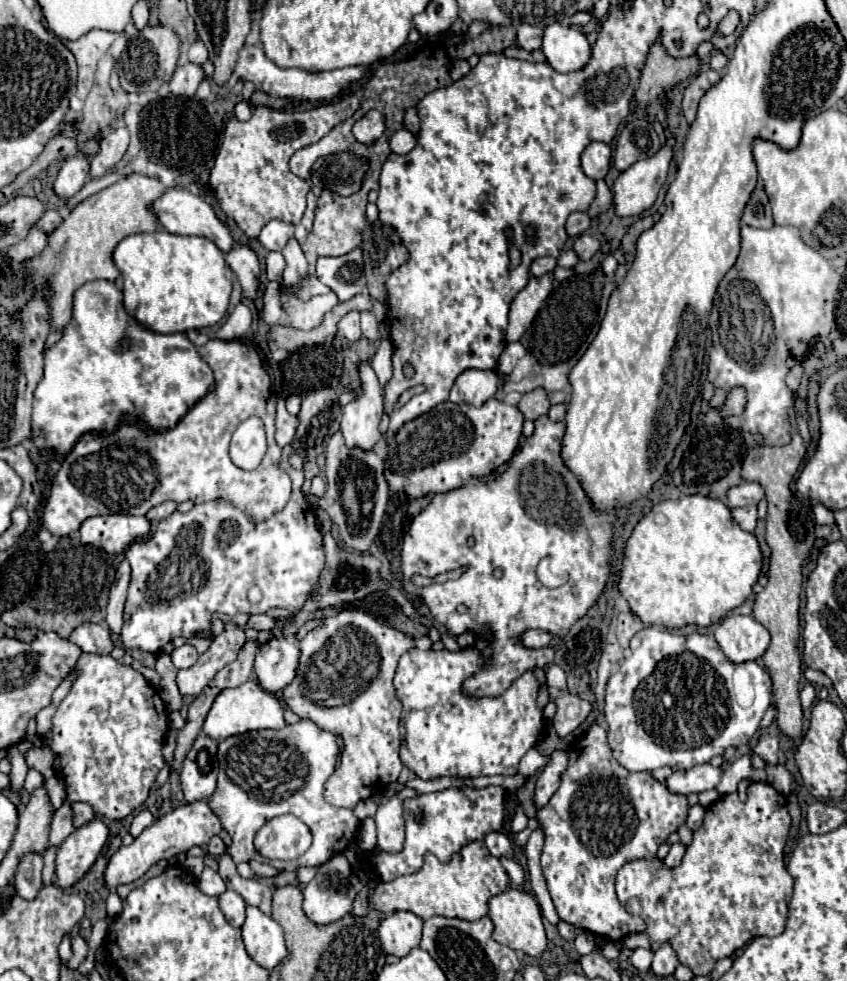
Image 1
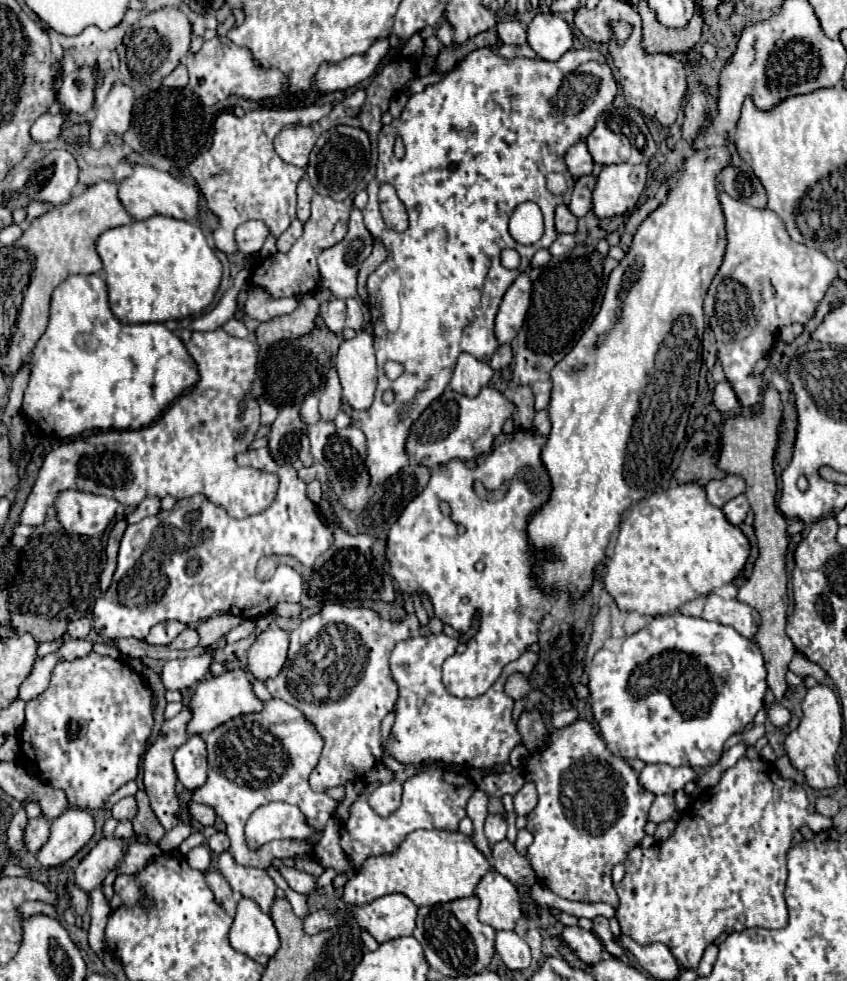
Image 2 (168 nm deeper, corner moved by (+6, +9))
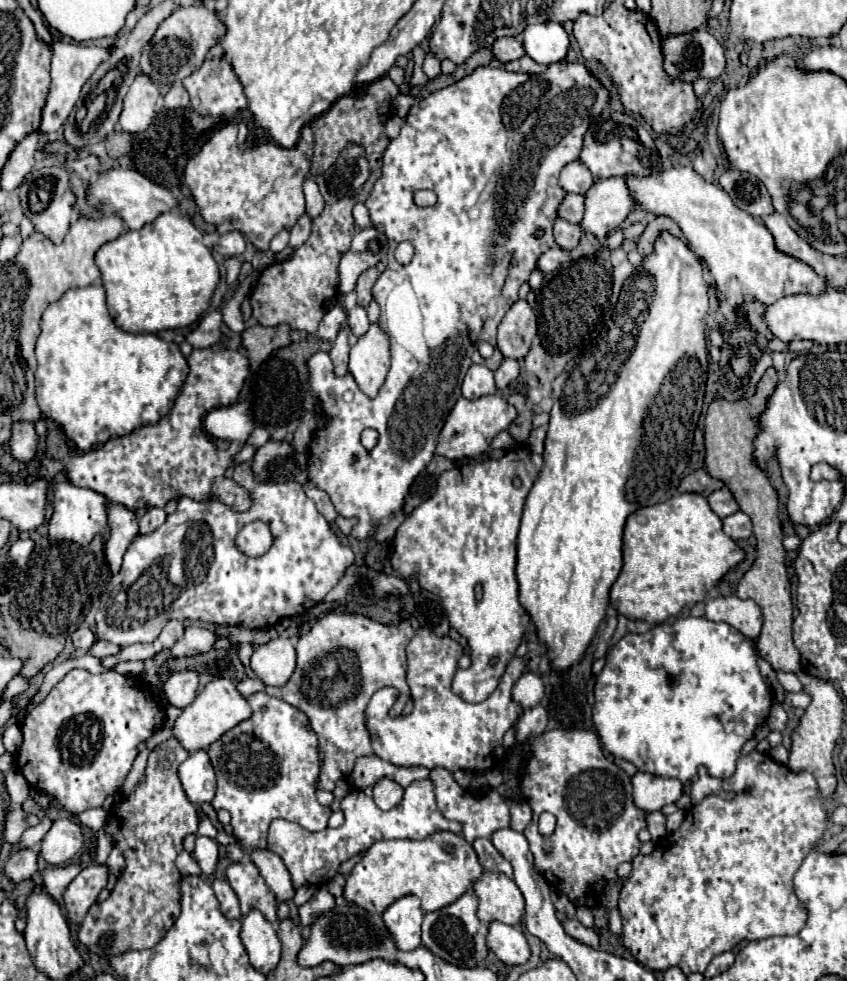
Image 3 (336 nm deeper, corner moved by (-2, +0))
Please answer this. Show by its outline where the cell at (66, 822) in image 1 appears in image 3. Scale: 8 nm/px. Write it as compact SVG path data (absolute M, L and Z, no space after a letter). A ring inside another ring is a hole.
M16 850L16 852L12 852L6 866L4 866L6 878L14 884L32 878L34 872L38 870L36 858L38 858L36 850Z

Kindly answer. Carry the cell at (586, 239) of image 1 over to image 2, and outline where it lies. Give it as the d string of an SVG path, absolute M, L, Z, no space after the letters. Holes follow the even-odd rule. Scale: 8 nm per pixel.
M562 233L562 235L558 235L558 239L550 245L550 253L552 253L554 257L558 257L558 255L568 255L574 247L576 247L576 235Z

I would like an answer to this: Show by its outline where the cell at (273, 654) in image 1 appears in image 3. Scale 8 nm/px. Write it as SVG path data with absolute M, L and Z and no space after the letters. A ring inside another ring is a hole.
M276 638L254 650L250 668L268 686L284 686L296 668L296 650L288 638Z

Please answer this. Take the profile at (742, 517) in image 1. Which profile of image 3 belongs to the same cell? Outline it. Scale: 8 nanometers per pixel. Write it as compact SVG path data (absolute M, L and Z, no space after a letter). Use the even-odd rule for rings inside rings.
M736 512L722 520L724 532L732 540L748 540L752 536L752 520L744 512Z

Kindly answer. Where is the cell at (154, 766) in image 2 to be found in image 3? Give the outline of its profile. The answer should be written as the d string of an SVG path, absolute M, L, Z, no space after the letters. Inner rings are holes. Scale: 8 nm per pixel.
M176 738L158 744L148 756L144 780L136 784L130 796L116 802L106 818L106 832L122 852L126 868L110 896L104 902L92 904L80 924L78 942L96 956L112 958L128 950L152 948L180 916L182 874L174 860L182 852L182 840L198 832L196 808L186 798L178 778L178 766L186 758L188 752Z

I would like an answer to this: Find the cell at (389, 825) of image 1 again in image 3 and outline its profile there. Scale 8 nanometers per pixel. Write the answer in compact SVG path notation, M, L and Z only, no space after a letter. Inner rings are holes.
M380 778L372 790L374 790L374 802L382 810L390 810L398 806L404 796L404 788L390 778Z

